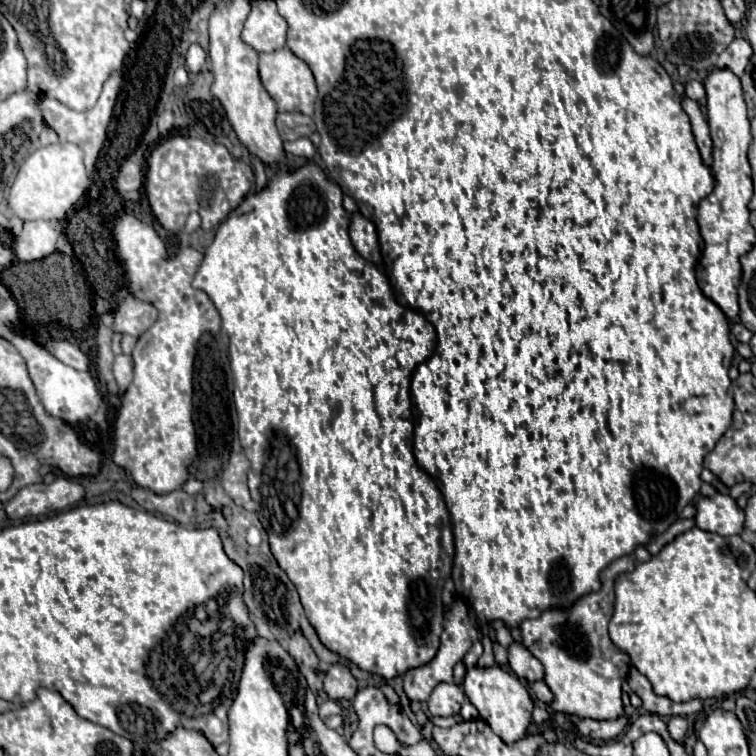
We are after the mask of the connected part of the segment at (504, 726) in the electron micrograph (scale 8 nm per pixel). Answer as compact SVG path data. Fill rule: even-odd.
M497 664L489 666L489 668L473 666L465 674L463 690L465 690L465 696L471 700L471 704L479 710L479 716L491 726L491 730L503 742L517 742L519 738L525 736L527 726L531 722L533 700L517 676L509 674L507 670L503 670Z

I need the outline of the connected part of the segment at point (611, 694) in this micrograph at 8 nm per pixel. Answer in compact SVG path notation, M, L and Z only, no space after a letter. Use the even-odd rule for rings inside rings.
M621 556L601 572L599 592L579 598L571 608L547 608L539 618L521 622L519 628L523 644L543 664L543 680L555 696L555 700L549 704L553 712L593 720L613 720L623 714L621 684L627 678L629 662L625 662L627 654L619 654L619 650L615 650L613 642L609 640L607 624L611 620L611 606L615 602L613 582L623 570L633 568L635 556ZM605 658L621 658L623 662L609 664Z

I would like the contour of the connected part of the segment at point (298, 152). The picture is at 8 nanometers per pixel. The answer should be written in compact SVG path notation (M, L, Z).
M299 138L299 140L295 140L295 142L285 142L285 150L291 152L291 154L295 154L295 156L309 158L309 160L311 160L311 158L315 156L315 152L317 152L317 148L311 144L309 138Z

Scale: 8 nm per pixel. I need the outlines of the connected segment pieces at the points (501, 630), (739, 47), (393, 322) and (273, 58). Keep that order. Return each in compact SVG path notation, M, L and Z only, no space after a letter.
M496 620L491 623L491 627L495 630L496 640L505 648L507 648L511 642L513 642L513 638L509 629L503 624L502 621Z
M735 38L735 40L723 50L723 54L719 56L717 66L719 66L719 68L727 66L727 68L733 70L733 74L741 76L743 70L745 70L745 66L747 66L747 62L751 60L751 56L753 56L751 44L749 44L745 38Z
M307 162L293 172L275 172L263 190L249 194L217 228L215 240L207 248L205 258L195 274L195 288L203 290L211 298L221 316L222 339L217 342L220 354L228 354L226 384L233 388L231 398L237 414L235 430L237 437L239 435L238 441L241 440L241 444L233 442L229 458L231 454L245 454L251 462L251 470L255 472L251 478L255 476L255 492L259 494L253 494L255 501L251 498L239 506L249 514L257 514L259 520L259 524L253 522L247 528L246 540L249 545L259 548L261 542L265 544L266 534L269 536L275 560L295 584L309 622L315 626L319 640L329 650L343 654L361 670L391 680L405 674L411 666L423 666L423 662L429 662L435 656L435 650L439 648L439 634L443 630L441 588L451 576L455 556L451 522L443 494L431 476L419 468L413 456L413 410L409 384L415 366L431 358L431 350L435 350L435 328L421 312L397 302L389 278L353 250L347 230L349 218L343 208L343 192L323 168L319 168L315 162Z
M289 48L261 54L259 56L259 76L261 76L265 90L275 100L279 112L301 112L305 116L313 116L313 106L317 100L317 88L315 88L313 74L309 66L299 56L295 56Z

